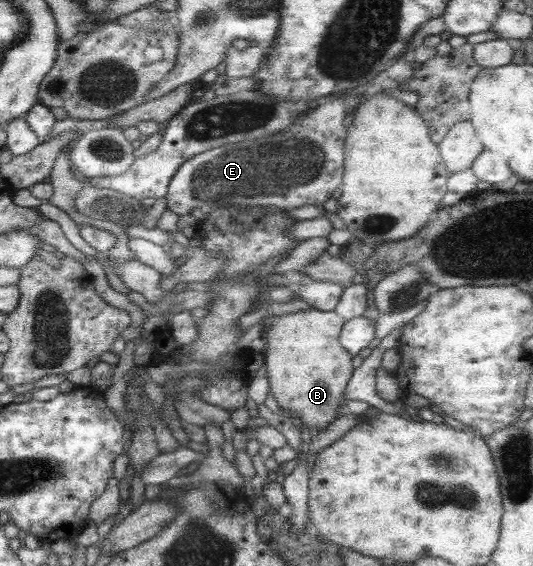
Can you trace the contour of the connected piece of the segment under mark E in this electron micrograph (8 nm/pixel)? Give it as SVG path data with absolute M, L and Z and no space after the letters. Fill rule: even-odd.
M351 95L342 98L321 98L318 106L308 109L305 115L298 117L291 128L263 138L246 140L235 144L224 144L191 156L175 171L169 180L166 194L166 210L175 215L185 215L190 209L197 207L208 211L217 206L261 206L290 210L302 205L321 205L331 197L342 180L344 160L343 139L346 135L343 127L343 117L353 112L358 105L358 96Z

